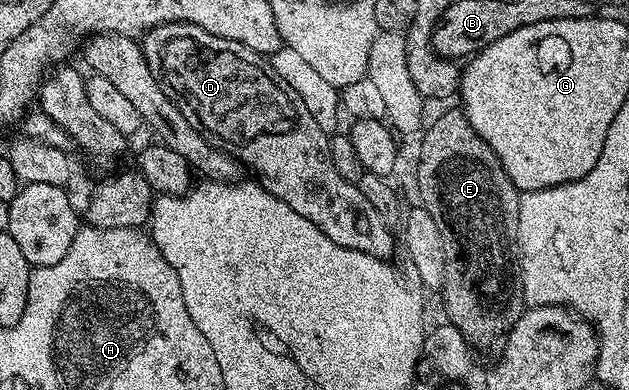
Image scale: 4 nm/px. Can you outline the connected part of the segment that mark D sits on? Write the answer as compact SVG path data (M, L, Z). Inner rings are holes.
M167 22L165 26L155 26L153 30L143 35L142 49L150 72L156 77L156 81L163 86L165 94L172 99L172 103L179 108L186 121L195 130L198 130L209 144L216 146L219 150L225 150L230 157L236 159L241 167L248 169L249 166L256 173L254 175L255 181L263 186L266 192L270 192L278 200L289 204L290 208L294 208L294 212L298 212L298 216L306 216L306 220L310 220L310 224L317 226L322 233L328 234L330 240L334 240L334 244L342 244L342 248L354 248L358 252L366 252L366 256L374 256L375 258L388 260L393 257L391 254L398 250L397 239L396 242L392 239L393 231L384 223L382 216L378 216L378 212L374 212L374 204L366 196L363 196L359 185L346 180L336 170L331 156L331 137L319 128L302 98L296 94L296 90L291 88L286 80L282 80L273 72L272 63L266 60L265 55L246 48L240 42L226 40L222 36L214 36L213 34L207 35L202 28L191 26L188 22ZM176 53L180 53L180 62L172 62L172 54Z

